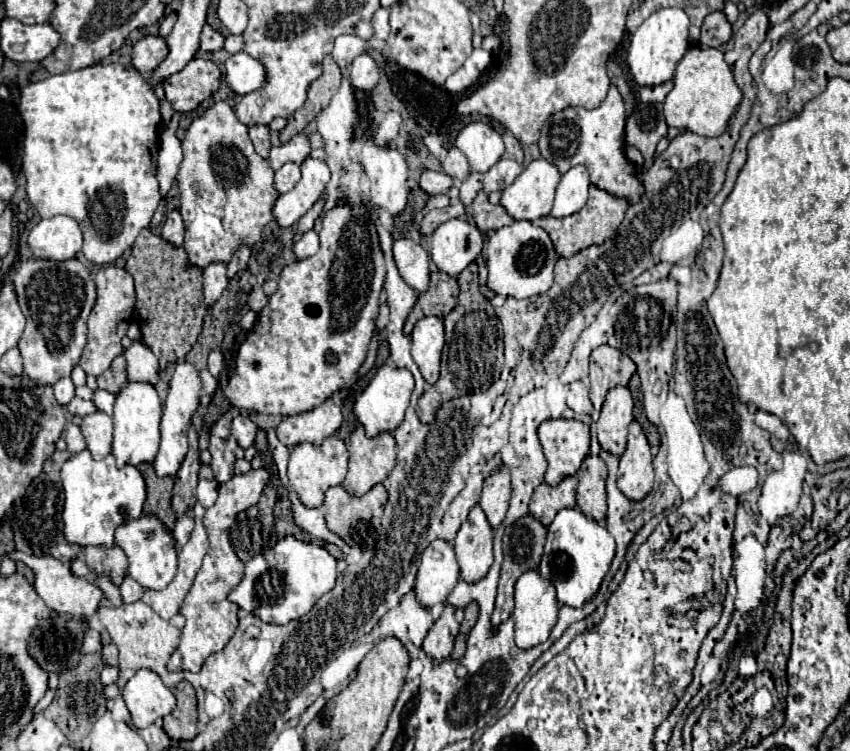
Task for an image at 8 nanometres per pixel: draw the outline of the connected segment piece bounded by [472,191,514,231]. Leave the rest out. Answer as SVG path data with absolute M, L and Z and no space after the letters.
M480 191L474 199L472 210L474 223L480 231L500 229L514 222L501 205L492 205L488 201L488 195L484 191Z

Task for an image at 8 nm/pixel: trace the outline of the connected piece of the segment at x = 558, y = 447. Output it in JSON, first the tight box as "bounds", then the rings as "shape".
{"bounds":[538,417,590,485],"shape":[[[560,417],[560,419],[542,421],[538,427],[538,439],[540,439],[542,451],[548,461],[548,469],[546,469],[546,477],[544,477],[548,485],[558,485],[564,477],[574,475],[580,469],[580,465],[590,449],[588,425],[584,425],[582,421],[576,421],[576,419],[562,419]]]}

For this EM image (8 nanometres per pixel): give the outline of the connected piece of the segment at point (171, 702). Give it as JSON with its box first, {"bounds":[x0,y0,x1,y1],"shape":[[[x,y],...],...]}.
{"bounds":[122,669,176,727],"shape":[[[138,669],[124,685],[122,697],[132,715],[134,727],[148,727],[176,707],[174,693],[150,669]]]}

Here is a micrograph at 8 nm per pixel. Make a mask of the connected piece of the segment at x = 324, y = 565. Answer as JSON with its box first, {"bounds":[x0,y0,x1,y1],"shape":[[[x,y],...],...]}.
{"bounds":[228,535,336,625],"shape":[[[288,535],[280,539],[272,549],[246,563],[244,577],[240,585],[232,589],[228,599],[240,609],[258,615],[266,623],[286,625],[292,619],[304,617],[316,605],[316,601],[334,587],[336,579],[336,559],[324,547],[304,543]]]}

